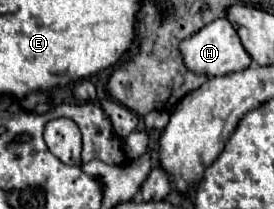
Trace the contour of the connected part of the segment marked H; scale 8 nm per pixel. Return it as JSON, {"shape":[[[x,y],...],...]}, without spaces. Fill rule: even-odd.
{"shape":[[[225,18],[213,20],[211,24],[203,26],[199,32],[181,40],[179,42],[179,52],[181,52],[181,58],[185,62],[185,68],[193,74],[225,76],[225,74],[231,74],[231,72],[239,72],[239,70],[243,70],[251,64],[251,56],[243,50],[235,28]]]}

